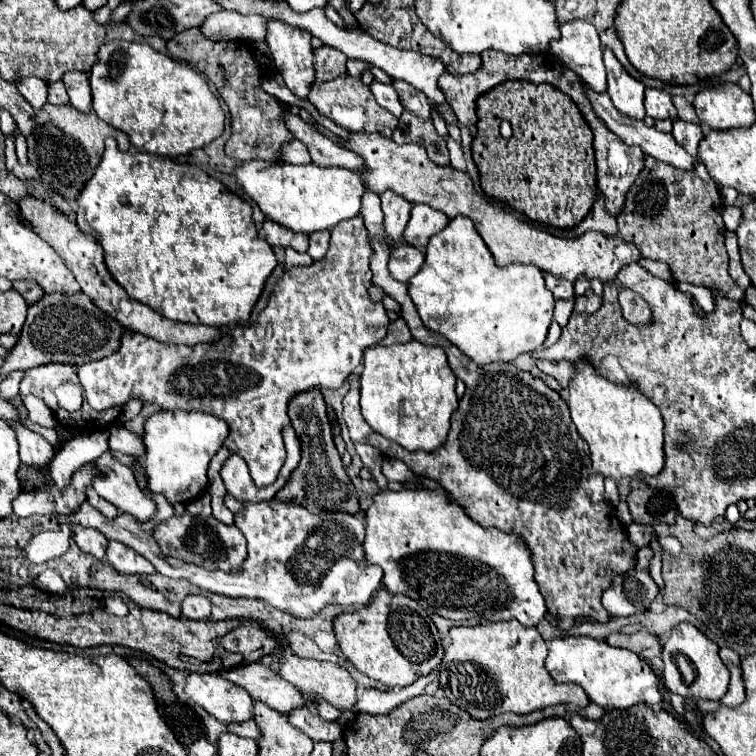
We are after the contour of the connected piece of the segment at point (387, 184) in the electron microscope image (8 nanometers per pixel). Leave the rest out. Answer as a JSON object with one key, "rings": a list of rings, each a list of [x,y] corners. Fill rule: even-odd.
{"rings":[[[353,132],[349,134],[349,138],[339,138],[337,142],[363,158],[365,168],[361,176],[367,190],[373,190],[377,194],[393,190],[411,204],[429,204],[431,208],[441,210],[443,214],[447,214],[447,218],[455,218],[457,214],[469,216],[483,242],[495,256],[497,266],[509,266],[515,262],[533,264],[543,272],[551,272],[553,276],[561,276],[567,280],[587,276],[589,280],[601,278],[601,282],[609,282],[613,280],[613,276],[617,276],[621,266],[639,262],[641,258],[635,244],[625,242],[621,236],[601,236],[601,232],[589,230],[577,238],[559,238],[539,228],[533,228],[531,224],[515,218],[509,212],[503,212],[501,206],[495,206],[487,202],[481,194],[477,194],[473,190],[471,178],[465,172],[455,170],[453,166],[437,166],[435,162],[431,162],[425,148],[419,144],[397,144],[377,132]]]}

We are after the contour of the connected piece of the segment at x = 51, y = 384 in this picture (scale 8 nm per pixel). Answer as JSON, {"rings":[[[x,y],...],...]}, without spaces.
{"rings":[[[45,364],[45,366],[37,366],[33,370],[29,370],[21,382],[21,392],[29,392],[29,394],[35,394],[39,396],[57,416],[59,422],[65,422],[65,424],[77,424],[73,420],[73,414],[63,410],[59,404],[57,404],[57,398],[55,398],[55,388],[63,382],[69,382],[69,380],[75,380],[77,376],[77,368],[75,366],[69,366],[69,364]]]}

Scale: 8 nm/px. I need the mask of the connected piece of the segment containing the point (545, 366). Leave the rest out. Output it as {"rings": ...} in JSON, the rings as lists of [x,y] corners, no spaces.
{"rings":[[[537,360],[535,364],[537,364],[537,368],[539,368],[543,374],[555,378],[561,386],[565,386],[565,384],[569,382],[569,376],[573,376],[573,364],[571,364],[571,362],[565,362],[565,360],[561,360],[561,362]]]}

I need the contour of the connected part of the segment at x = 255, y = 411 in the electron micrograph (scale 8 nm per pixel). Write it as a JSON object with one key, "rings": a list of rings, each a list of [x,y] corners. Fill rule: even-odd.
{"rings":[[[355,216],[355,218],[343,220],[341,224],[337,224],[333,228],[331,240],[329,240],[329,250],[327,250],[323,260],[315,260],[311,266],[295,266],[295,268],[289,268],[289,270],[283,272],[283,276],[279,278],[279,282],[275,284],[275,288],[273,288],[273,292],[269,296],[267,306],[261,310],[259,318],[253,324],[247,324],[247,326],[241,328],[241,336],[235,336],[235,326],[233,326],[219,340],[213,340],[209,344],[175,346],[175,344],[161,344],[161,342],[145,338],[143,334],[137,334],[137,332],[129,332],[129,336],[125,336],[125,340],[121,340],[119,352],[115,352],[113,356],[103,358],[103,360],[79,366],[79,380],[81,380],[81,386],[85,388],[85,398],[87,398],[89,406],[93,410],[107,410],[107,408],[113,408],[113,406],[121,406],[121,404],[125,404],[131,398],[141,398],[143,402],[153,402],[153,404],[161,406],[163,410],[201,410],[201,412],[213,414],[213,416],[217,416],[217,418],[221,418],[221,420],[225,420],[229,424],[231,434],[229,434],[229,438],[225,440],[223,446],[231,448],[235,454],[239,454],[247,462],[249,472],[253,476],[253,482],[257,486],[273,484],[273,480],[277,478],[277,474],[279,474],[283,462],[285,462],[285,444],[283,444],[283,438],[281,438],[281,428],[285,424],[289,424],[289,416],[287,416],[289,398],[283,398],[283,396],[291,396],[293,392],[301,392],[305,388],[315,388],[315,386],[317,388],[341,388],[343,382],[347,380],[347,376],[361,364],[363,350],[369,348],[369,346],[379,344],[385,338],[385,334],[387,334],[387,326],[389,326],[387,310],[383,308],[381,302],[373,302],[369,298],[369,288],[373,286],[373,272],[371,272],[371,266],[369,266],[371,254],[373,254],[373,250],[371,250],[371,244],[369,244],[369,236],[367,236],[363,218]]]}

